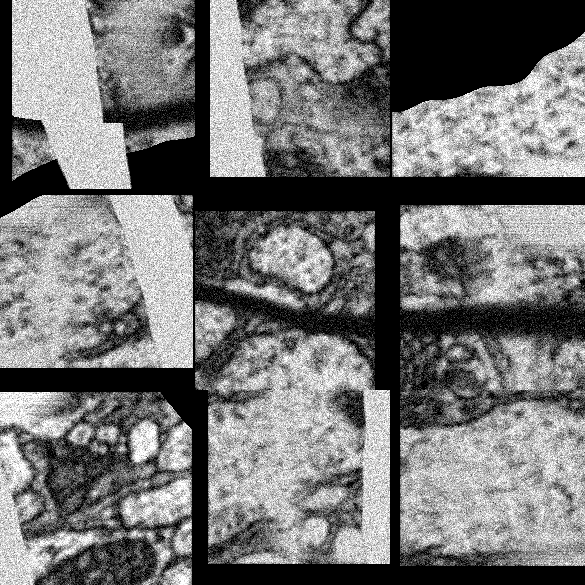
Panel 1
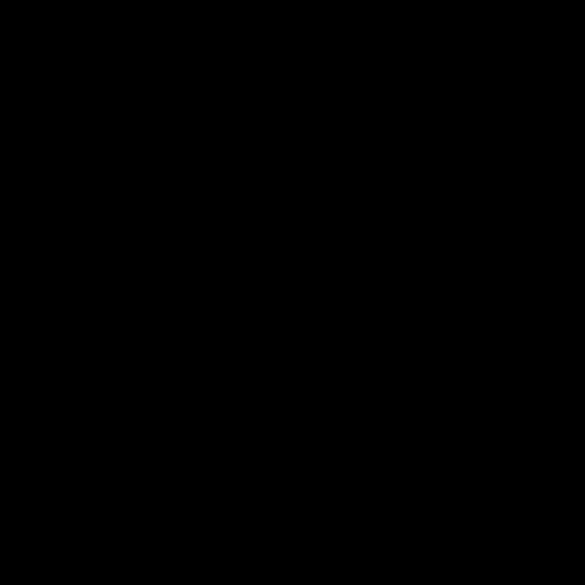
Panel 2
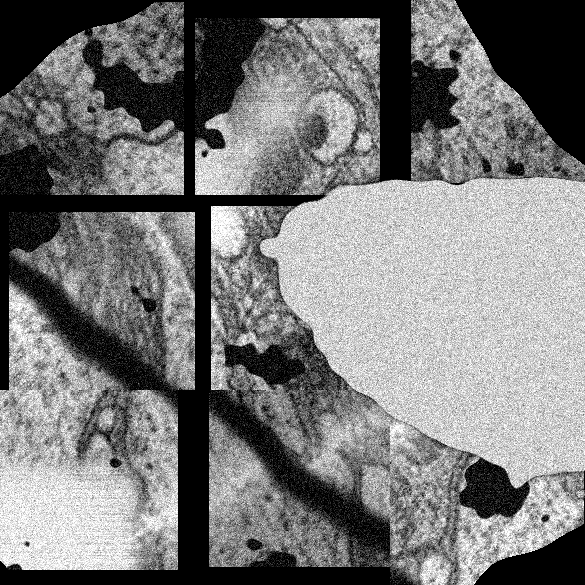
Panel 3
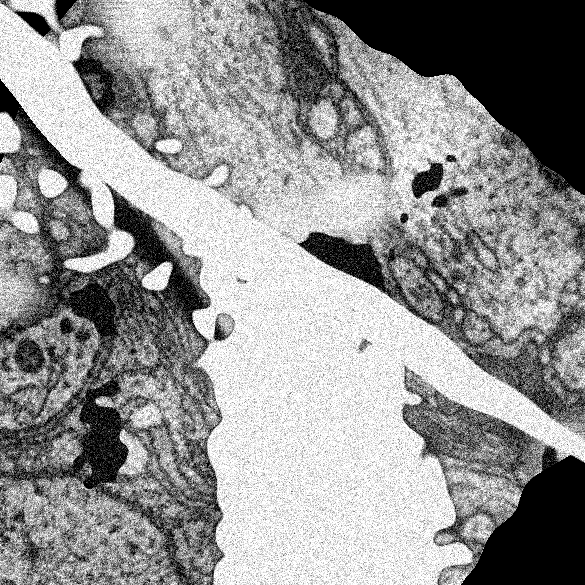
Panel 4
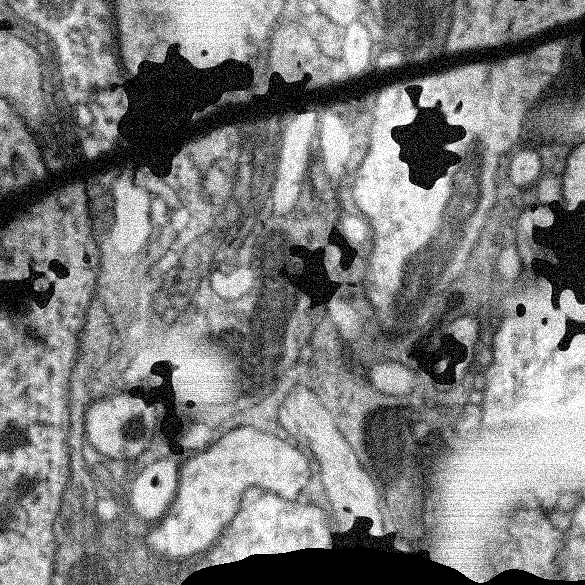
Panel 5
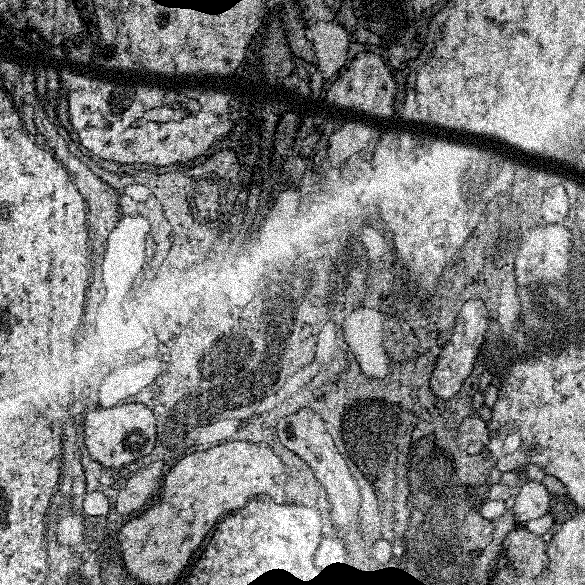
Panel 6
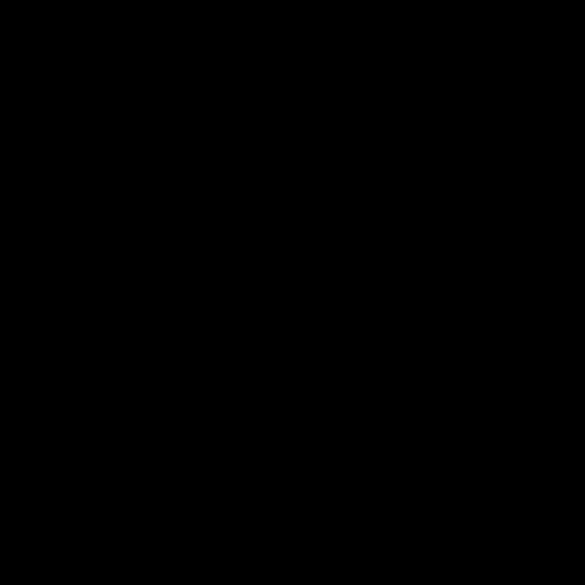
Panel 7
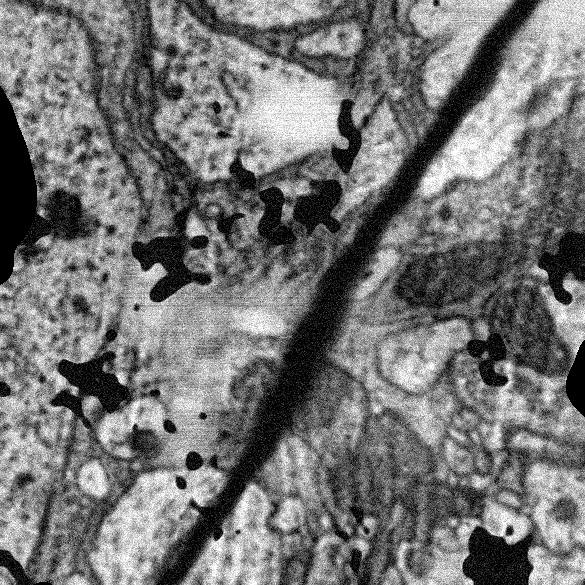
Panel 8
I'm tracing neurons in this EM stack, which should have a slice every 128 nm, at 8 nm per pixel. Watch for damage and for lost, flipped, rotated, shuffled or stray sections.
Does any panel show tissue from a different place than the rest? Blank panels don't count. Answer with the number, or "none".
none

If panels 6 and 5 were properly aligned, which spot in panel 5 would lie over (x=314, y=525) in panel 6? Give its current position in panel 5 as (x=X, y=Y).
(x=328, y=518)

